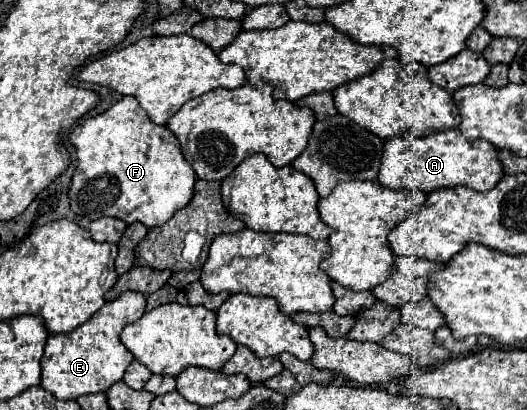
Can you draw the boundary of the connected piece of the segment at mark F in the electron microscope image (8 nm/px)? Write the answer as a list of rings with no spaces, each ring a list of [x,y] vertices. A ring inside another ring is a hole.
[[[122,97],[108,111],[76,125],[68,139],[76,149],[78,161],[68,197],[70,209],[80,217],[88,217],[92,221],[100,217],[116,217],[120,221],[126,221],[128,225],[140,221],[146,227],[156,227],[164,225],[164,221],[168,221],[174,211],[182,209],[192,199],[196,175],[184,161],[178,139],[172,137],[172,133],[164,125],[154,125],[140,109],[140,105],[136,105],[134,97]]]

